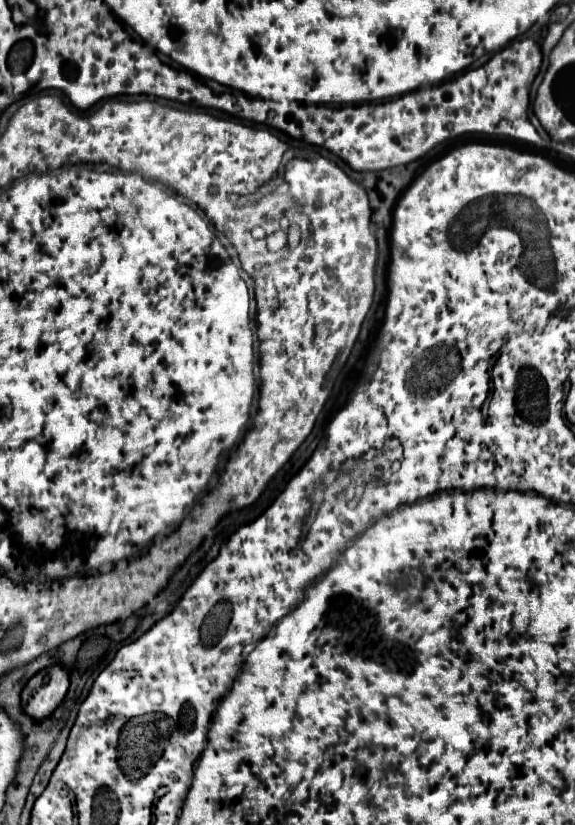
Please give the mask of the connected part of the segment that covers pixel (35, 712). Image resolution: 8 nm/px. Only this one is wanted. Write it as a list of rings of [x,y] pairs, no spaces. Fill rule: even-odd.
[[[50,665],[36,673],[22,691],[22,707],[30,717],[46,719],[62,703],[70,685],[64,665]]]

